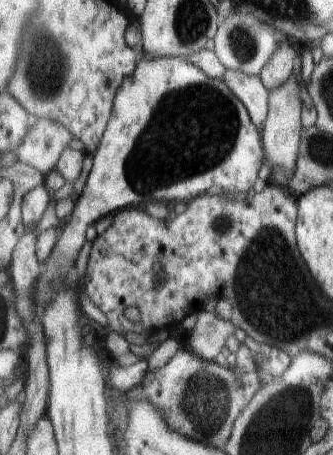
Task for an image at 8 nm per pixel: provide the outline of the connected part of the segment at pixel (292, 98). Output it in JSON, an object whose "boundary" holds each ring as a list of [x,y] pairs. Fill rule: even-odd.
{"boundary":[[[295,71],[293,77],[285,81],[285,85],[272,90],[272,107],[269,119],[263,125],[265,147],[268,159],[275,163],[275,181],[283,187],[289,186],[289,179],[297,173],[299,157],[301,157],[301,141],[305,125],[303,125],[303,81]]]}

